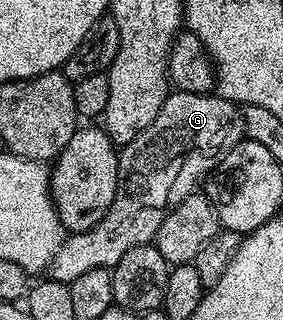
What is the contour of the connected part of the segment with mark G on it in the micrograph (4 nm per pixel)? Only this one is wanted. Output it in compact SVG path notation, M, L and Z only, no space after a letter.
M172 90L161 105L161 113L133 141L122 144L119 151L119 184L113 205L107 216L93 229L76 231L64 238L61 249L53 257L49 268L50 278L59 283L71 284L81 273L89 273L89 269L108 269L117 265L129 249L148 246L154 240L157 229L161 229L161 221L171 212L172 207L181 205L185 197L196 194L199 182L206 180L209 173L214 172L219 162L245 137L243 129L243 112L236 104L223 99L218 93L199 94L197 92L181 92Z

